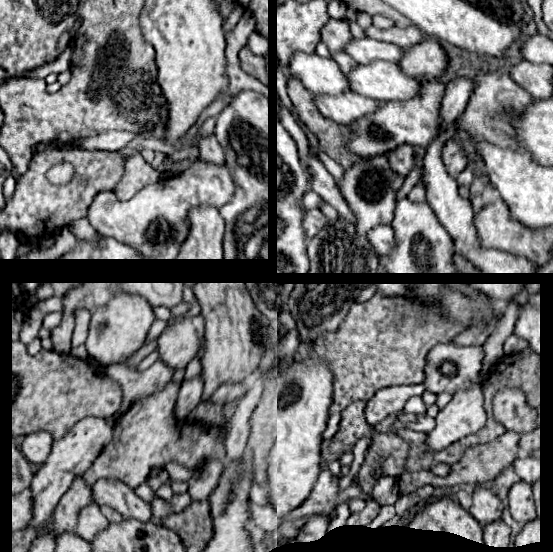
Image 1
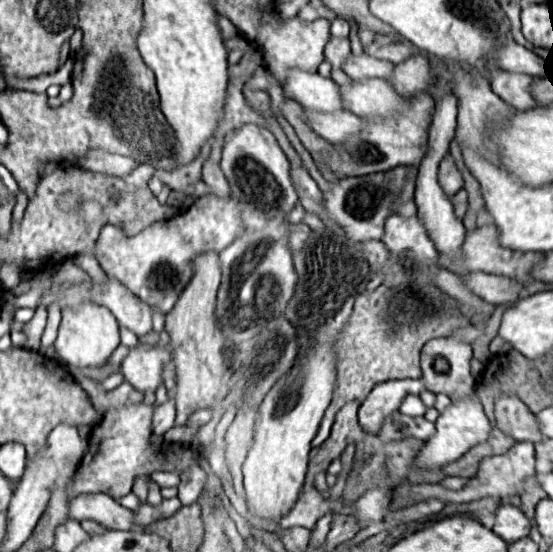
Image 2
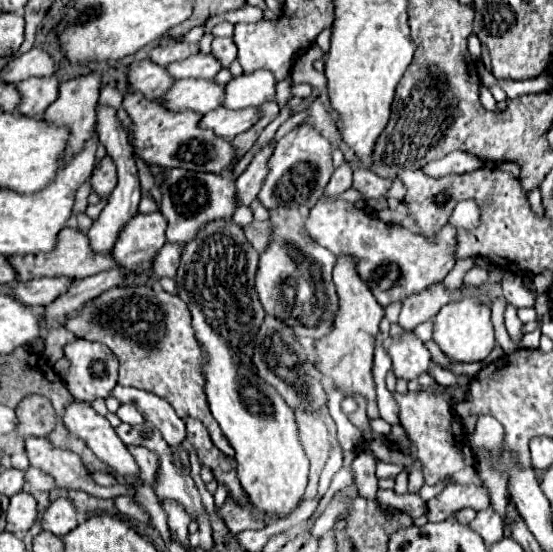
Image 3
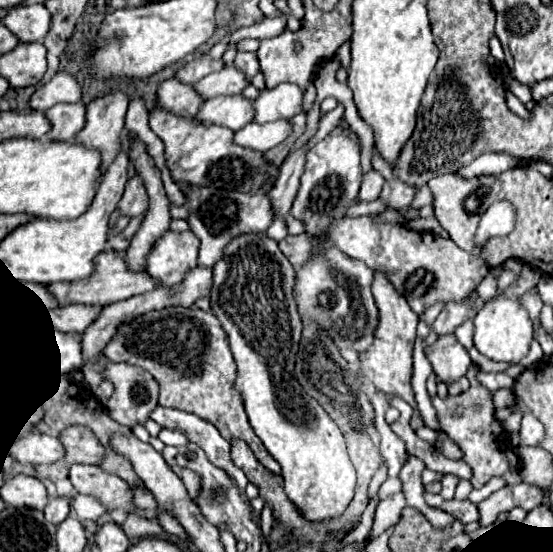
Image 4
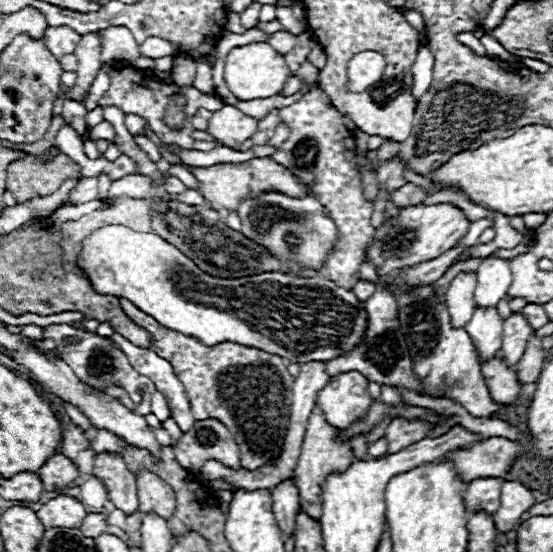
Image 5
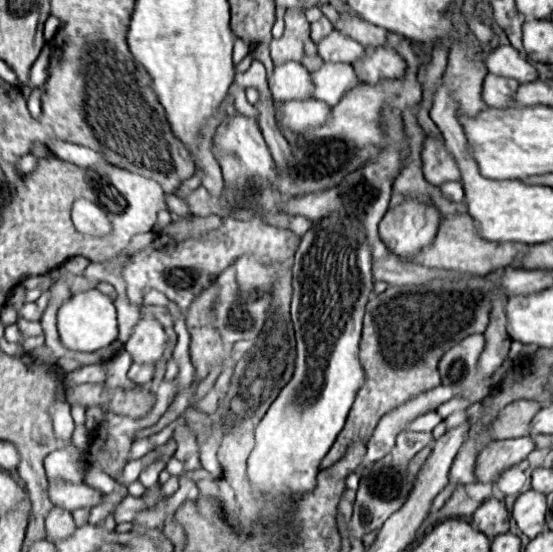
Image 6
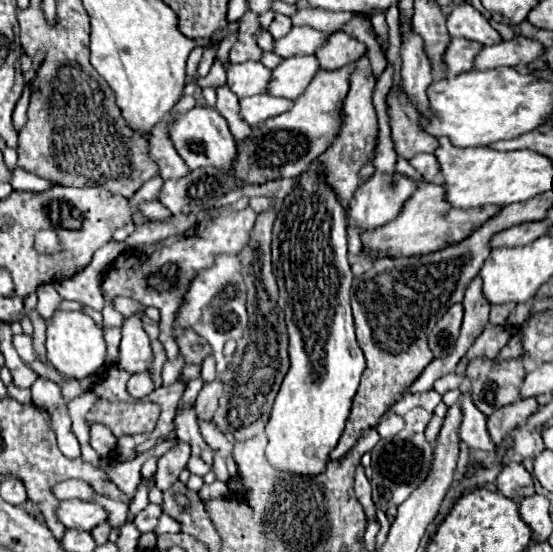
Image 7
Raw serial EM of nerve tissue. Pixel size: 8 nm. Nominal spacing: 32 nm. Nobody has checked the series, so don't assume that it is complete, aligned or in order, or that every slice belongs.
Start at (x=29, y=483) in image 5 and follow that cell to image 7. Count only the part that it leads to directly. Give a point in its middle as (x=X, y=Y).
(x=535, y=509)

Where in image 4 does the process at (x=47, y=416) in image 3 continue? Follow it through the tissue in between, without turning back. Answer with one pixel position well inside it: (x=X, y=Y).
(x=81, y=446)

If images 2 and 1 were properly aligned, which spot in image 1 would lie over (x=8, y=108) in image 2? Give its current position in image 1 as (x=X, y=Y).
(x=5, y=94)

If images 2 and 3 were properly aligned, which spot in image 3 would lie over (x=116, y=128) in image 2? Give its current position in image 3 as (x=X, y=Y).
(x=437, y=134)

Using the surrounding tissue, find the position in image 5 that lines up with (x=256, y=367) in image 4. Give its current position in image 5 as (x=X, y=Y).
(x=227, y=319)

